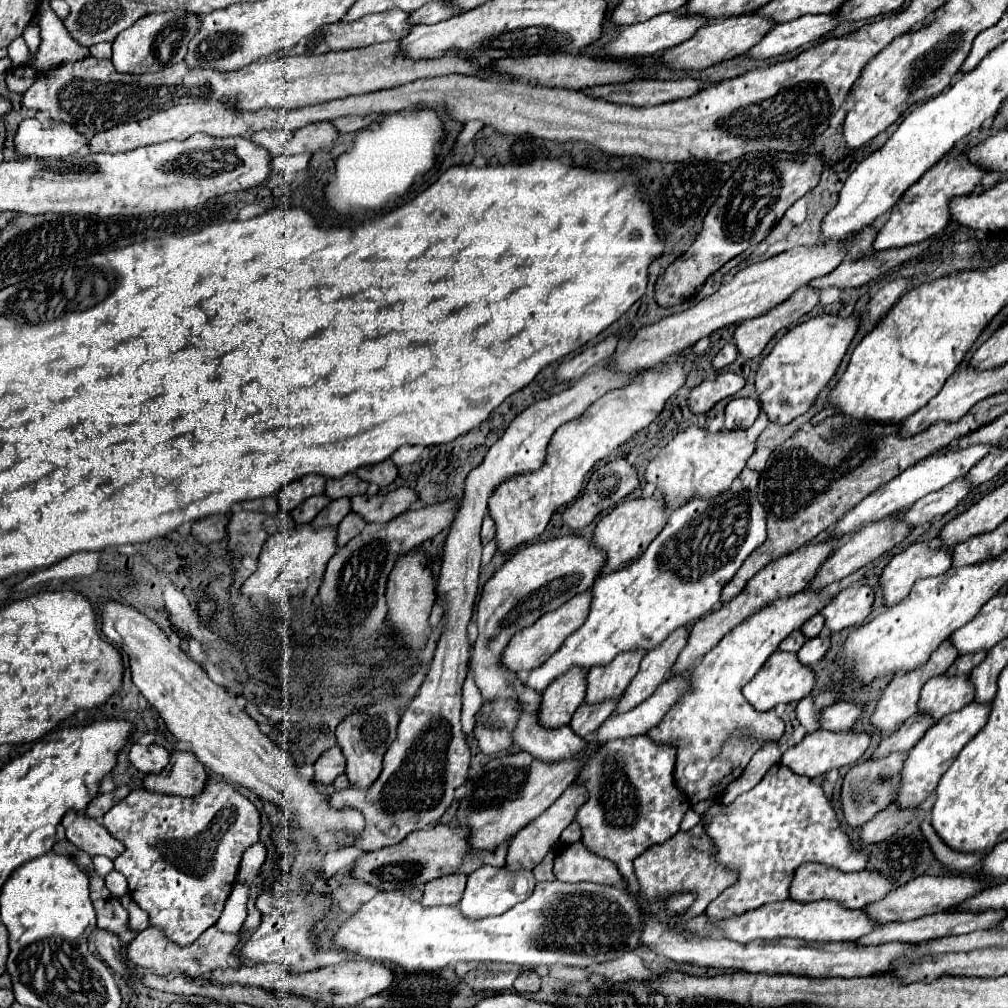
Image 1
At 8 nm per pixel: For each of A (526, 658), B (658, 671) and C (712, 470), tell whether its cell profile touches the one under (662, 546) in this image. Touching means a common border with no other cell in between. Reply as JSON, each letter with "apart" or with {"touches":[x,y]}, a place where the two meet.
{"A":{"touches":[568,635]},"B":{"touches":[666,637]},"C":{"touches":[699,497]}}

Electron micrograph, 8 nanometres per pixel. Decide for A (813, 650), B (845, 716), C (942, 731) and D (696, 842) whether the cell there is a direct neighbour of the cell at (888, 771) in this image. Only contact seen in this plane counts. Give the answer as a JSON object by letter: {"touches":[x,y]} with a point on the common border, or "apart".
{"A":"apart","B":"apart","C":{"touches":[901,780]},"D":"apart"}

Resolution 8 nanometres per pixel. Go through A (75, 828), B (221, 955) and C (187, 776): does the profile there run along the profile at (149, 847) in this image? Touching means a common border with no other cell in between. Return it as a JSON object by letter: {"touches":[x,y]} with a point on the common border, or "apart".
{"A":{"touches":[114,838]},"B":{"touches":[176,942]},"C":{"touches":[176,795]}}

